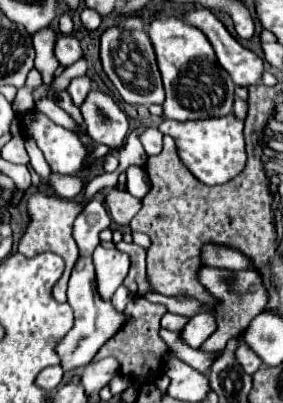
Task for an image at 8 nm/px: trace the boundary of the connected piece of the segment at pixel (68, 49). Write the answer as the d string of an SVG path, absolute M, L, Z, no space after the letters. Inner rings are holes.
M61 34L61 36L55 40L53 52L55 52L55 58L57 58L57 62L59 62L61 66L71 66L73 62L77 62L77 60L83 56L79 40L73 38L73 36L65 36L65 34Z

